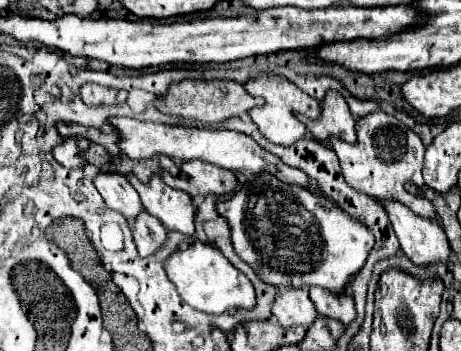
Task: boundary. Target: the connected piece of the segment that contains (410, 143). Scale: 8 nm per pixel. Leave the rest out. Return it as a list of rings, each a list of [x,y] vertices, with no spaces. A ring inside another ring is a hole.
[[[372,112],[356,122],[356,144],[342,142],[338,138],[330,138],[332,150],[340,158],[344,180],[356,190],[362,192],[378,202],[382,200],[398,200],[406,208],[410,208],[414,214],[422,218],[438,220],[436,210],[430,200],[422,196],[410,194],[404,186],[412,182],[416,188],[424,186],[422,180],[422,164],[424,164],[424,144],[418,134],[414,134],[408,126],[404,126],[400,120],[386,112]]]

